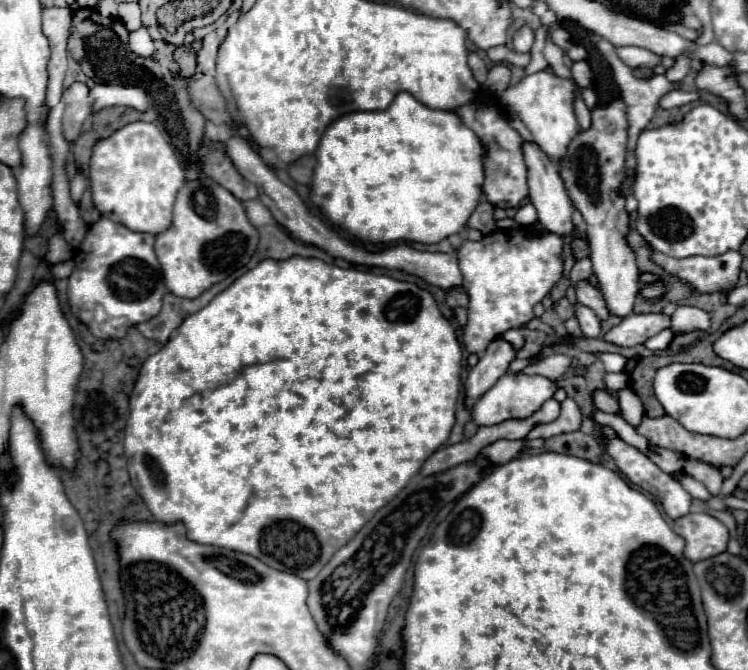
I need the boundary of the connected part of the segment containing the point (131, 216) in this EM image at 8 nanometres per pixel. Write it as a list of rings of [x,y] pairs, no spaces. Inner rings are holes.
[[[130,123],[110,135],[108,139],[94,145],[94,153],[90,159],[90,185],[92,185],[92,199],[96,209],[102,213],[102,217],[114,219],[116,223],[122,223],[130,231],[138,233],[150,233],[158,235],[166,231],[172,223],[172,205],[176,199],[178,189],[186,183],[184,171],[170,147],[170,143],[162,137],[160,129],[152,123]]]

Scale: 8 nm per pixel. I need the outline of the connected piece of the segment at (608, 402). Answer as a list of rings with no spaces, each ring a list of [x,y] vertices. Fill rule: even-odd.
[[[596,389],[592,393],[592,403],[596,409],[604,411],[604,413],[620,413],[620,405],[616,401],[616,397],[608,391],[608,389]]]

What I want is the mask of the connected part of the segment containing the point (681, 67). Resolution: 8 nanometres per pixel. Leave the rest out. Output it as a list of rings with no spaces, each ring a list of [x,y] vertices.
[[[683,53],[676,58],[675,65],[669,68],[665,75],[673,82],[680,82],[683,80],[690,71],[691,58],[688,53]]]

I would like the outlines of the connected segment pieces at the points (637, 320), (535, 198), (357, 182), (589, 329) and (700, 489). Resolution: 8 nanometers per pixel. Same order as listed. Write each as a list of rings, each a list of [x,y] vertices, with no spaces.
[[[666,313],[628,315],[616,327],[612,327],[602,339],[618,347],[634,347],[654,337],[662,329],[668,329],[670,325],[672,325],[672,319]]]
[[[524,141],[522,143],[522,151],[524,151],[524,161],[526,161],[526,167],[528,167],[528,187],[530,187],[530,201],[532,205],[536,207],[538,211],[538,221],[550,231],[550,233],[556,233],[556,235],[570,235],[574,225],[570,221],[572,217],[572,203],[570,203],[570,197],[566,195],[566,189],[564,189],[564,183],[558,175],[558,169],[556,165],[552,163],[552,159],[542,151],[542,147],[538,147],[538,143],[532,143],[532,141]]]
[[[398,93],[392,105],[384,111],[360,111],[360,113],[348,113],[340,119],[336,119],[326,133],[320,139],[318,151],[318,165],[314,169],[314,181],[312,181],[312,201],[324,211],[324,215],[336,223],[348,229],[352,235],[356,235],[364,243],[398,243],[398,241],[410,241],[410,243],[440,243],[446,237],[460,233],[466,227],[466,221],[470,213],[476,209],[482,197],[482,181],[484,181],[484,145],[474,135],[472,129],[464,125],[464,121],[452,113],[442,109],[428,109],[426,105],[418,103],[410,93]]]
[[[576,305],[576,317],[584,337],[590,337],[590,339],[600,337],[600,319],[594,315],[594,311],[590,311],[588,307]]]
[[[680,473],[678,475],[678,479],[680,479],[680,483],[682,483],[682,487],[694,497],[694,499],[700,499],[700,501],[708,501],[708,499],[712,499],[712,495],[708,493],[708,489],[700,483],[700,481],[696,481],[696,479],[692,479],[690,475],[686,475],[686,473]]]

